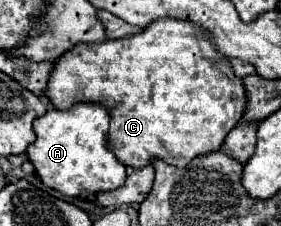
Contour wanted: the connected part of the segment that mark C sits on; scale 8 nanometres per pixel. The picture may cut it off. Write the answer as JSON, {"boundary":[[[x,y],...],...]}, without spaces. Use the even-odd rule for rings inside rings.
{"boundary":[[[162,18],[158,22],[152,22],[148,28],[144,28],[144,32],[128,36],[128,38],[120,38],[120,40],[106,40],[106,42],[98,42],[98,44],[78,44],[72,50],[68,50],[66,54],[62,54],[50,74],[50,82],[46,88],[46,96],[52,100],[52,104],[56,108],[60,106],[72,106],[74,102],[100,102],[102,106],[108,108],[110,112],[110,146],[114,150],[114,154],[120,158],[120,162],[124,166],[130,168],[144,168],[150,164],[152,158],[162,158],[168,164],[174,164],[178,168],[184,168],[192,158],[206,154],[206,152],[216,152],[220,150],[226,134],[240,124],[242,114],[246,110],[246,90],[242,84],[242,78],[238,78],[230,66],[230,60],[226,56],[220,54],[220,50],[214,46],[212,34],[196,28],[198,24],[194,22],[180,22],[180,20],[172,20],[172,18]]]}

